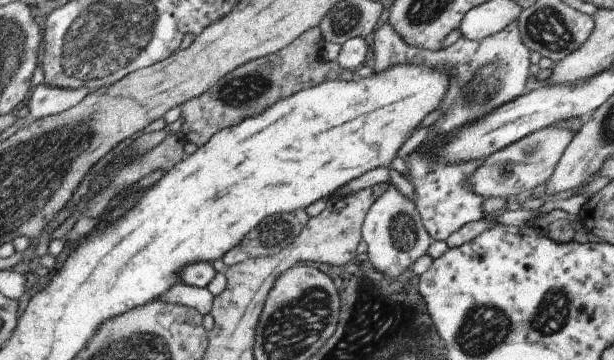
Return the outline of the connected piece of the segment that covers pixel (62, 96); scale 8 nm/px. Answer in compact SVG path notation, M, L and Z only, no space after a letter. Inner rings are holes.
M41 82L35 87L35 92L30 96L26 107L34 119L42 119L70 110L91 92L92 88L89 87L65 89Z

